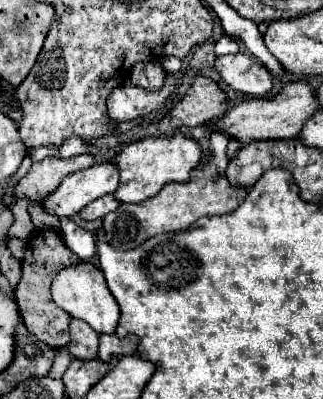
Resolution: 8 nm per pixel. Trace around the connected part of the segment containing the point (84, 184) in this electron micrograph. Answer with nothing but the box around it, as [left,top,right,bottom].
[44,161,118,219]

